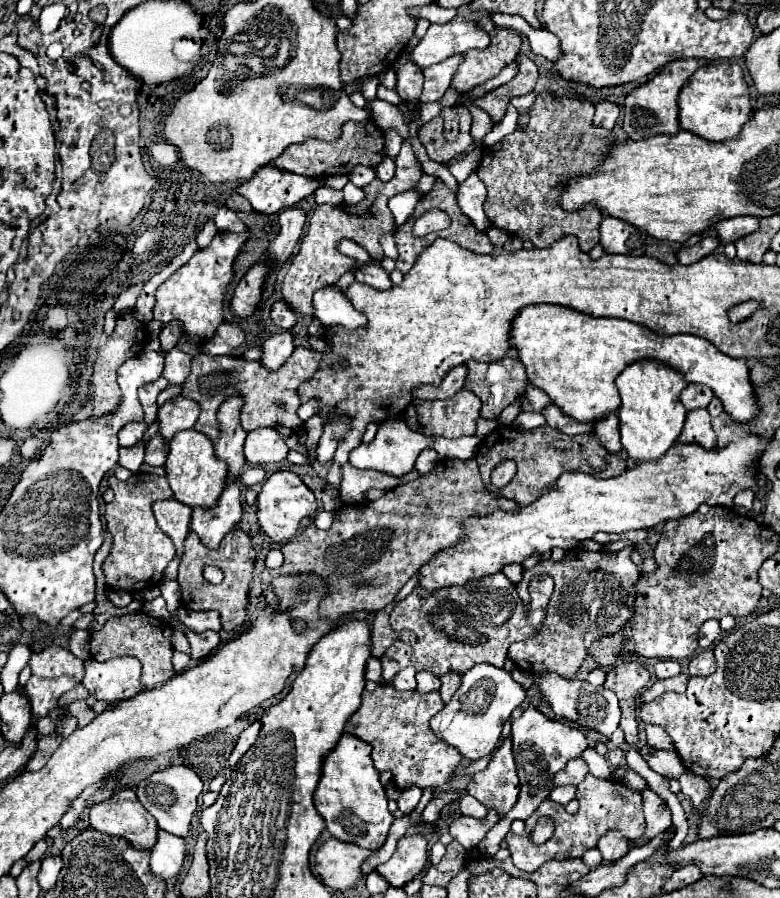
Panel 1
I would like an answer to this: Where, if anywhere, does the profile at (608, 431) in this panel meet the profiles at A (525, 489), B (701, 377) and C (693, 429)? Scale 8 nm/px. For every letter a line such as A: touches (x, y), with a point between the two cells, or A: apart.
A: touches (603, 445)
B: touches (605, 416)
C: apart

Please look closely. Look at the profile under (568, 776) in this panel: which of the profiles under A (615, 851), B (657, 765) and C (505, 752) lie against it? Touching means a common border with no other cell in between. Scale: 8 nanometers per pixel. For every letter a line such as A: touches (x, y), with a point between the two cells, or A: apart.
A: apart
B: apart
C: apart

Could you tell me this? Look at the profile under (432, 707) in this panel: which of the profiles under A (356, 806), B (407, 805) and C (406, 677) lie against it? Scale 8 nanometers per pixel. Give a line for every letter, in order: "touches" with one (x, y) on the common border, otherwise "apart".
A: touches (369, 745)
B: touches (411, 786)
C: touches (401, 689)

